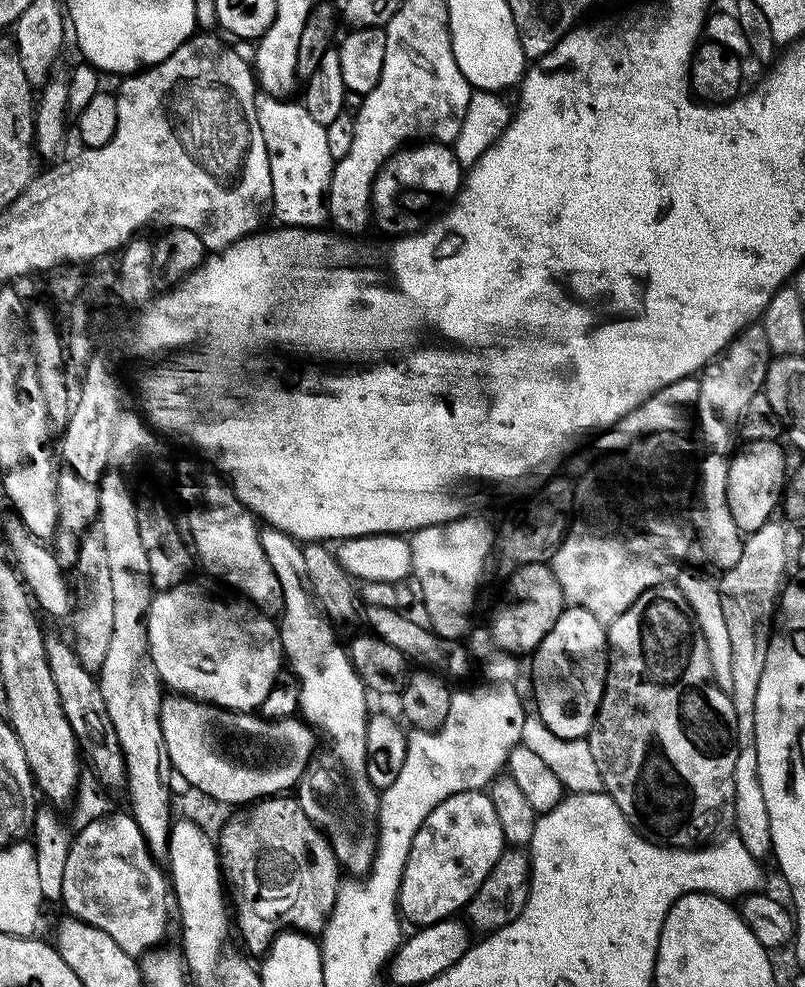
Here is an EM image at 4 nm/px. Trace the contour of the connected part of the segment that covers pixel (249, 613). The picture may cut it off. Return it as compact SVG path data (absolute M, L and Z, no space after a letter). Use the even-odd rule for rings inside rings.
M180 582L180 583L177 583L175 588L165 588L163 590L157 591L155 593L155 595L153 595L153 597L152 597L152 603L149 604L149 606L148 606L148 614L146 617L146 623L148 626L148 650L149 650L149 652L152 653L152 661L154 662L154 666L156 667L156 672L160 675L161 681L163 681L163 683L165 685L167 685L167 687L168 687L168 684L170 687L172 687L170 689L173 693L179 694L181 696L192 697L196 700L201 700L208 704L214 704L220 708L228 708L232 712L252 712L253 710L259 709L256 707L258 707L259 704L262 703L263 700L266 699L267 696L271 694L272 687L274 687L276 684L276 675L278 675L280 672L280 660L281 660L281 664L282 664L282 657L284 656L283 646L280 642L279 627L277 627L277 625L275 623L271 624L271 622L273 622L273 621L271 619L265 618L263 615L261 615L261 613L259 611L257 611L257 609L255 607L246 606L248 608L243 608L243 606L240 604L223 604L222 601L215 600L215 598L212 596L207 596L207 594L204 593L203 590L200 589L198 585L192 584L192 583L193 582Z

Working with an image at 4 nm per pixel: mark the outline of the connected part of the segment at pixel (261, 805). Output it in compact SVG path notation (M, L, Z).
M277 794L262 798L251 805L248 816L236 816L224 824L218 836L220 867L225 881L232 883L230 904L236 907L234 928L240 931L244 944L256 955L263 957L280 932L297 929L303 933L320 934L328 923L328 916L336 904L338 883L342 867L336 860L329 839L303 813L296 798L288 794Z

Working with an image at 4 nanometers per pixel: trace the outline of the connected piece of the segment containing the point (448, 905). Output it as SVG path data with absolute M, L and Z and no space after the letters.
M484 790L459 792L438 802L412 838L408 848L408 857L404 863L404 873L400 879L398 912L412 926L433 924L439 920L447 920L472 901L472 896L482 886L490 870L498 862L500 853L505 851L506 841L502 834L502 826L498 822L498 814L492 805L491 795Z

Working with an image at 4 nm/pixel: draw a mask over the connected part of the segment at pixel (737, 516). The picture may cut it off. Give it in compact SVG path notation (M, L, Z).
M763 440L747 443L733 455L729 477L727 478L727 502L730 514L741 533L756 532L773 515L773 508L783 495L788 477L788 465L779 441Z

